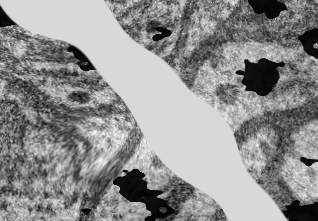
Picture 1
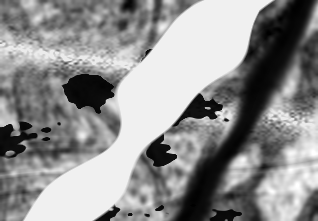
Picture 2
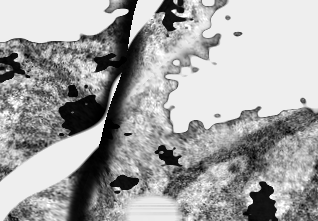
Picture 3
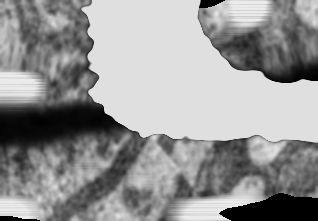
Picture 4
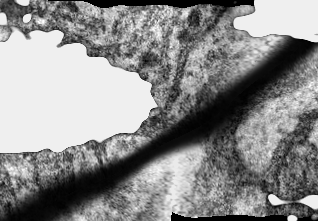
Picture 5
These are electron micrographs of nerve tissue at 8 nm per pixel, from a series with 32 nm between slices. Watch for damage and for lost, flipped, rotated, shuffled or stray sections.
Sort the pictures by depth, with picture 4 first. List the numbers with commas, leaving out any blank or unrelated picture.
4, 5, 2, 1, 3

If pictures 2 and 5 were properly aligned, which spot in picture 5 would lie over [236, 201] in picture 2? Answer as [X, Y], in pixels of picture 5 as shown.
[221, 154]

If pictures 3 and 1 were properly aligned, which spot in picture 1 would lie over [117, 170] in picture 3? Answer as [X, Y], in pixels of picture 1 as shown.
[105, 199]

